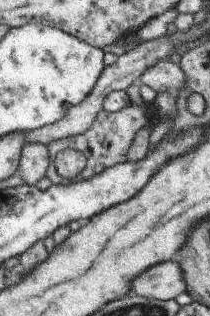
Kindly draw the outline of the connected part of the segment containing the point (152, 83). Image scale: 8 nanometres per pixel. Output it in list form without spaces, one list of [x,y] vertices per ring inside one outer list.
[[[163,61],[141,75],[137,84],[149,90],[169,92],[176,96],[188,85],[187,73],[181,63]]]

